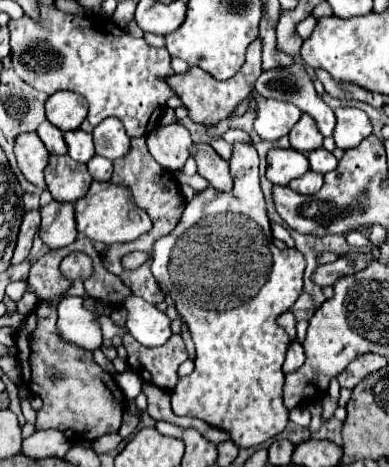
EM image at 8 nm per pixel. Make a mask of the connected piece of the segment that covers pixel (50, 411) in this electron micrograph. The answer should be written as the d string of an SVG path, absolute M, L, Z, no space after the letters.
M73 284L71 290L67 290L63 296L57 298L47 298L41 300L37 304L37 308L27 316L25 324L17 330L17 338L23 338L25 332L29 334L29 366L31 366L31 380L29 380L29 390L33 390L37 396L41 396L43 400L43 408L37 412L37 420L35 420L35 428L37 430L47 430L47 428L55 428L61 430L71 442L93 442L103 434L111 434L117 432L121 426L121 416L123 416L123 408L125 408L125 396L121 392L121 388L117 386L117 382L113 380L111 374L107 374L95 360L93 354L83 350L83 348L75 348L67 342L63 342L55 330L55 316L57 316L57 302L61 302L61 298L65 296L83 296L89 298L89 294L85 294L83 284Z

